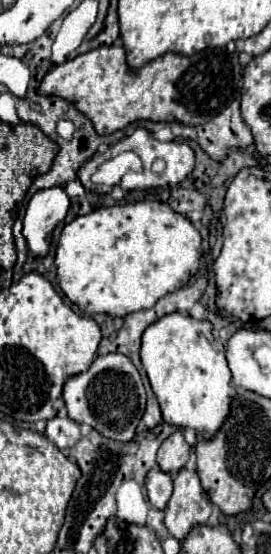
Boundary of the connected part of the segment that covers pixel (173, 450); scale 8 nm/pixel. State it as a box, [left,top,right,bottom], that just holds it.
[158,430,190,474]

